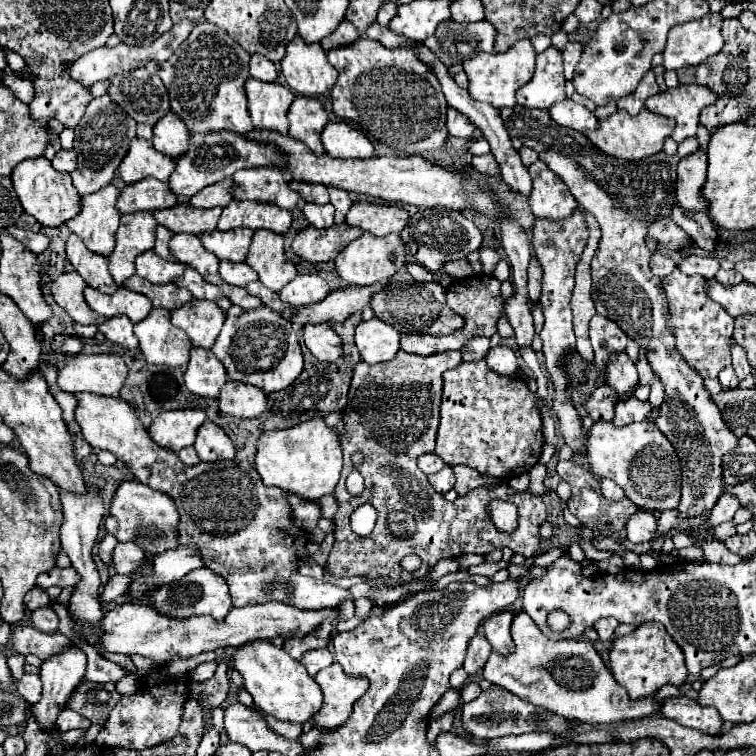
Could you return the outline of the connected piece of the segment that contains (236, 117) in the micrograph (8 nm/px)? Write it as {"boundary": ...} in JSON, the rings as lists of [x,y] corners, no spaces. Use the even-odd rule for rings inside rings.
{"boundary":[[[211,22],[197,24],[169,60],[149,62],[145,68],[163,80],[171,98],[171,110],[185,120],[191,132],[231,130],[245,134],[253,128],[243,90],[249,78],[249,54],[219,26]]]}

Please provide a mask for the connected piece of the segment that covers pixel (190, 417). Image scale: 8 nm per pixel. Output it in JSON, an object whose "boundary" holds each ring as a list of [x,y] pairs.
{"boundary":[[[171,410],[159,414],[151,426],[149,436],[163,448],[179,452],[183,446],[195,442],[199,426],[205,422],[203,410]]]}

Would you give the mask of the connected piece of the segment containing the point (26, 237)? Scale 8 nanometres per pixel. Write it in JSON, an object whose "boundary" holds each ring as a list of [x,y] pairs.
{"boundary":[[[9,226],[7,232],[13,234],[17,240],[21,240],[21,244],[25,244],[33,254],[41,254],[43,250],[49,248],[49,242],[51,242],[43,232],[29,232],[29,230],[21,230],[17,226]]]}

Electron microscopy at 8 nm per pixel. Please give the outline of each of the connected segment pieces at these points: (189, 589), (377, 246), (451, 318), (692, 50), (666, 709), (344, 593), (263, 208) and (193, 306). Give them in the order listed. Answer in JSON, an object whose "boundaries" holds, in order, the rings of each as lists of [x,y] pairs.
{"boundaries":[[[[197,568],[189,572],[189,576],[183,576],[181,580],[177,580],[177,584],[161,586],[157,592],[153,592],[151,600],[155,608],[161,608],[161,612],[169,616],[211,614],[213,618],[223,618],[231,610],[231,596],[225,588],[225,580],[209,568]]],[[[363,232],[361,238],[353,240],[337,258],[335,258],[335,268],[337,274],[347,282],[355,286],[371,286],[379,280],[387,280],[397,272],[397,262],[395,258],[401,260],[401,264],[407,260],[405,244],[401,242],[399,234],[389,234],[389,236],[373,236],[369,232]]],[[[405,268],[399,276],[403,276],[403,282],[391,282],[385,290],[371,296],[371,308],[379,320],[395,326],[397,330],[425,332],[435,336],[451,334],[463,326],[463,318],[445,304],[445,290],[439,282],[417,282]]],[[[709,12],[701,20],[671,28],[663,50],[663,68],[679,70],[685,66],[697,66],[705,58],[717,54],[723,48],[721,22],[721,14]]],[[[687,696],[667,698],[663,702],[661,714],[669,720],[675,720],[677,724],[681,724],[685,728],[695,728],[695,730],[699,730],[703,734],[709,734],[709,736],[721,734],[723,720],[717,716],[717,710],[709,708],[709,706],[703,708]]],[[[299,572],[291,576],[291,582],[295,588],[295,596],[291,604],[303,610],[323,610],[323,608],[339,610],[341,602],[345,602],[349,596],[349,590],[345,588],[333,586],[331,582],[325,580],[301,576]]],[[[233,200],[223,208],[217,228],[219,230],[233,230],[247,226],[251,230],[267,228],[277,234],[287,234],[291,226],[291,212],[279,208],[275,204],[251,202],[251,200]]],[[[189,300],[175,310],[171,310],[171,322],[185,330],[193,346],[211,348],[225,322],[225,312],[213,304],[213,300]]]]}

